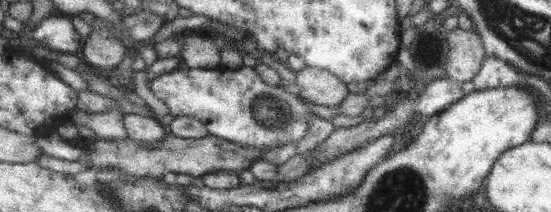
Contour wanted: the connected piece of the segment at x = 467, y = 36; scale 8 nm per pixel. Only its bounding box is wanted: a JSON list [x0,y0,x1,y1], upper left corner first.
[447,28,485,83]

